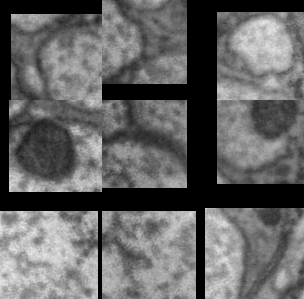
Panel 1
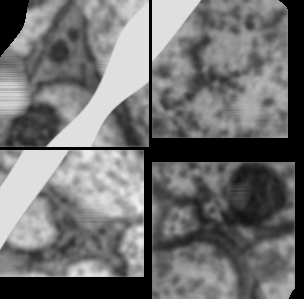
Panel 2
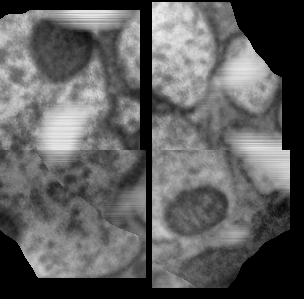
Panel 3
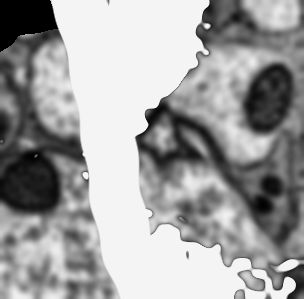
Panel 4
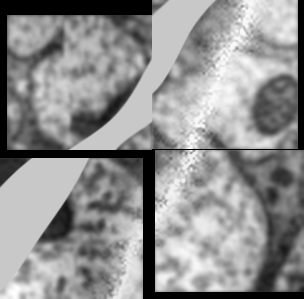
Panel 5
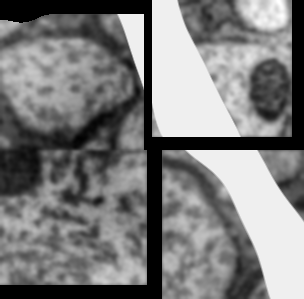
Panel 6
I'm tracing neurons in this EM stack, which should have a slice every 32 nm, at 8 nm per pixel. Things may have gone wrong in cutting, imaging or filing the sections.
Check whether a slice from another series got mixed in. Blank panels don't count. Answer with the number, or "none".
none

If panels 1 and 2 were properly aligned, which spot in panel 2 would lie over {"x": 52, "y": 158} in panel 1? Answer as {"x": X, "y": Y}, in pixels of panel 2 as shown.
{"x": 254, "y": 186}

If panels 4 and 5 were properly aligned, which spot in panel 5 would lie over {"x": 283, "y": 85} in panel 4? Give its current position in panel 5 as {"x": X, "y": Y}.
{"x": 290, "y": 94}

